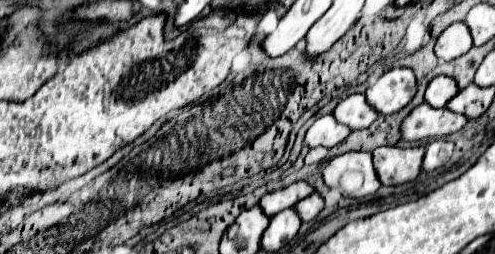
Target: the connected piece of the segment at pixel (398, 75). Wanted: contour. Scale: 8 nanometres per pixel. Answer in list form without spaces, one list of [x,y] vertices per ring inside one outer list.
[[[392,68],[380,76],[380,80],[366,90],[366,100],[378,110],[378,114],[396,114],[416,94],[416,76],[410,68]]]

